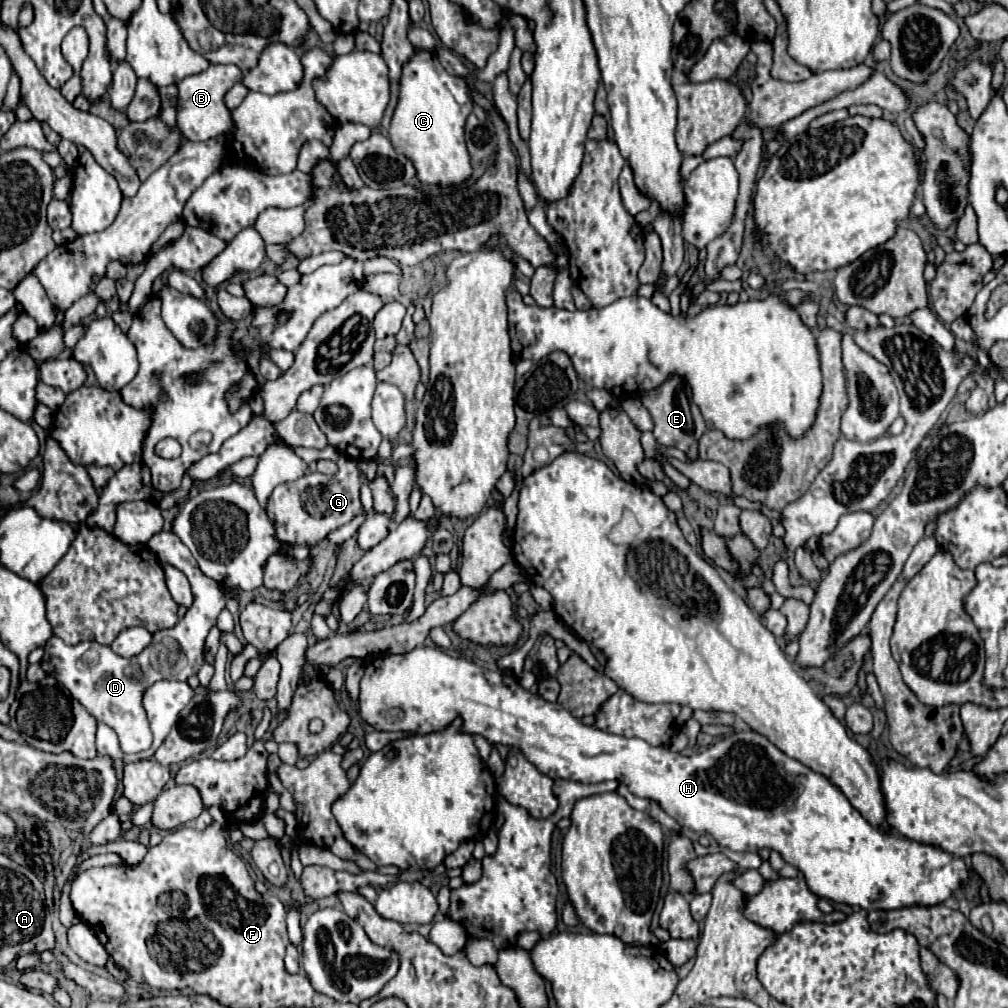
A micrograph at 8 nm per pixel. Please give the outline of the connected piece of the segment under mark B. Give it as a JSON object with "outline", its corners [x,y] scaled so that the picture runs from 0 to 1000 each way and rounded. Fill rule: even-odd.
{"outline":[[[207,63],[207,67],[199,73],[191,73],[182,77],[178,87],[178,101],[176,101],[176,125],[186,139],[207,139],[217,135],[219,131],[227,131],[229,127],[229,111],[221,101],[221,93],[239,79],[239,69],[233,63]]]}

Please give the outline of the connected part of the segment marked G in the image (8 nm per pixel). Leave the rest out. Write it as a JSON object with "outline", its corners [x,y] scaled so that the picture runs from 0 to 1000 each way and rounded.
{"outline":[[[338,452],[334,456],[334,462],[336,466],[330,472],[318,468],[303,470],[295,478],[285,478],[271,486],[265,500],[265,510],[275,524],[275,534],[279,538],[313,542],[326,528],[334,526],[340,520],[346,520],[358,508],[356,498],[358,468],[352,456],[346,456],[346,452]]]}

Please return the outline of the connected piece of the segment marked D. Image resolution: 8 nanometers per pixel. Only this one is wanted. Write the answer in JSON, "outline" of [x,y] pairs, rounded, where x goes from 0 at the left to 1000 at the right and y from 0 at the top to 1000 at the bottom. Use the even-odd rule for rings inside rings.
{"outline":[[[158,528],[146,542],[166,560],[178,563],[189,577],[191,583],[191,601],[180,613],[180,617],[170,625],[156,625],[152,629],[152,637],[134,653],[130,659],[114,649],[108,641],[94,639],[94,637],[78,637],[74,641],[64,639],[61,633],[51,631],[45,639],[45,651],[41,661],[47,669],[55,671],[74,694],[78,694],[96,716],[108,718],[120,736],[120,744],[124,748],[136,748],[150,740],[150,724],[140,702],[140,690],[146,681],[158,675],[186,675],[188,671],[195,669],[201,659],[201,639],[207,623],[215,617],[217,607],[223,603],[223,589],[219,581],[205,573],[193,554],[189,552],[188,544],[174,532],[172,528]]]}

